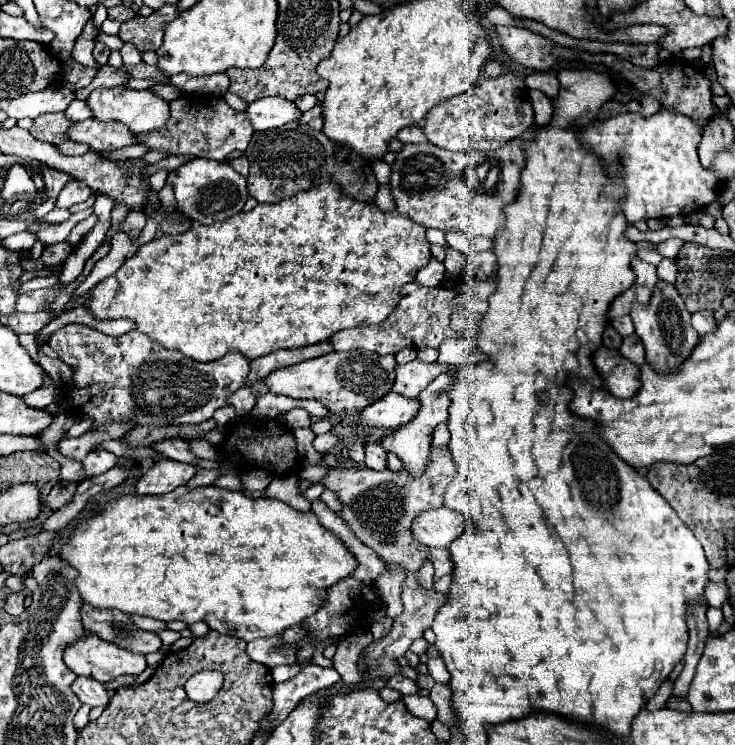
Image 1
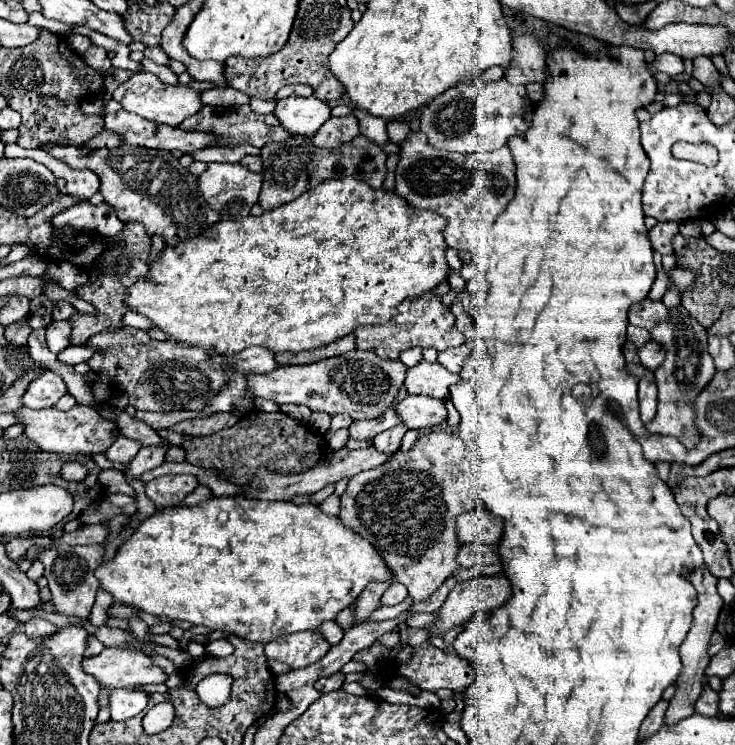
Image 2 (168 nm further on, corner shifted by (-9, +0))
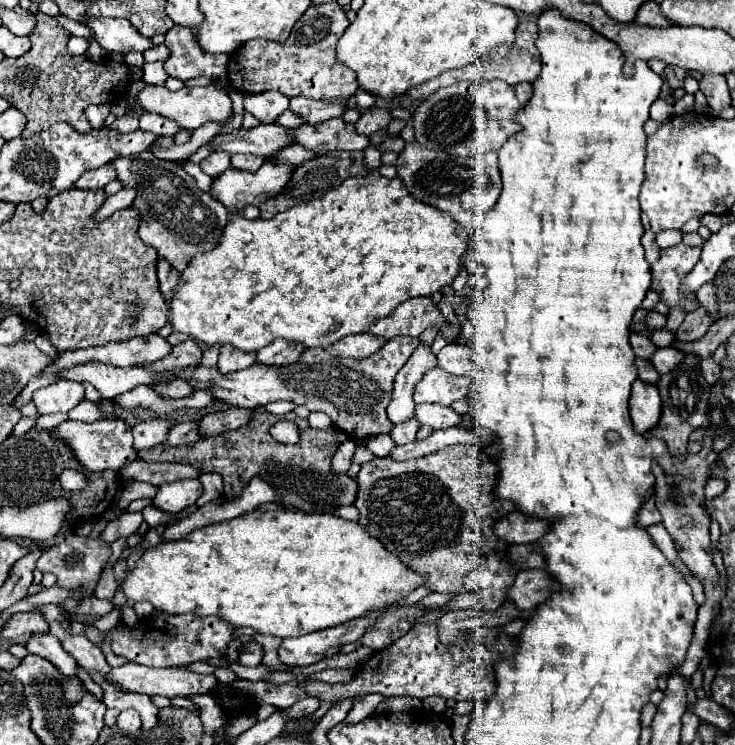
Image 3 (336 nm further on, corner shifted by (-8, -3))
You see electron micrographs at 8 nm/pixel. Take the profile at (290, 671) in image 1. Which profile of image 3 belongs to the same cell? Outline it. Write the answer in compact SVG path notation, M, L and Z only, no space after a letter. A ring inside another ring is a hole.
M255 641L248 642L239 653L239 663L244 666L257 666L262 662L264 651Z

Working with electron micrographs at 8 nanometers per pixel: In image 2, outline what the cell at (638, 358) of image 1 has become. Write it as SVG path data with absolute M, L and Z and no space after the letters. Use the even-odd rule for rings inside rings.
M647 342L639 348L639 360L645 368L655 370L659 364L663 364L663 348L659 348L659 344L655 342Z

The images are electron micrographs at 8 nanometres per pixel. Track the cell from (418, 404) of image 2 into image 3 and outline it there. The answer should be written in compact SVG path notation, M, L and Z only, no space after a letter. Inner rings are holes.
M434 403L418 405L416 419L420 421L420 425L428 425L432 429L448 429L460 423L460 415L452 407L442 407Z

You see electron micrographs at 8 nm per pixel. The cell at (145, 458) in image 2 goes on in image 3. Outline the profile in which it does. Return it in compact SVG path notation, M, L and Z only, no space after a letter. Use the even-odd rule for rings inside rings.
M190 421L190 423L178 423L176 427L172 427L170 435L168 435L168 443L170 445L184 445L184 443L194 443L198 441L200 435L200 423L198 421Z

